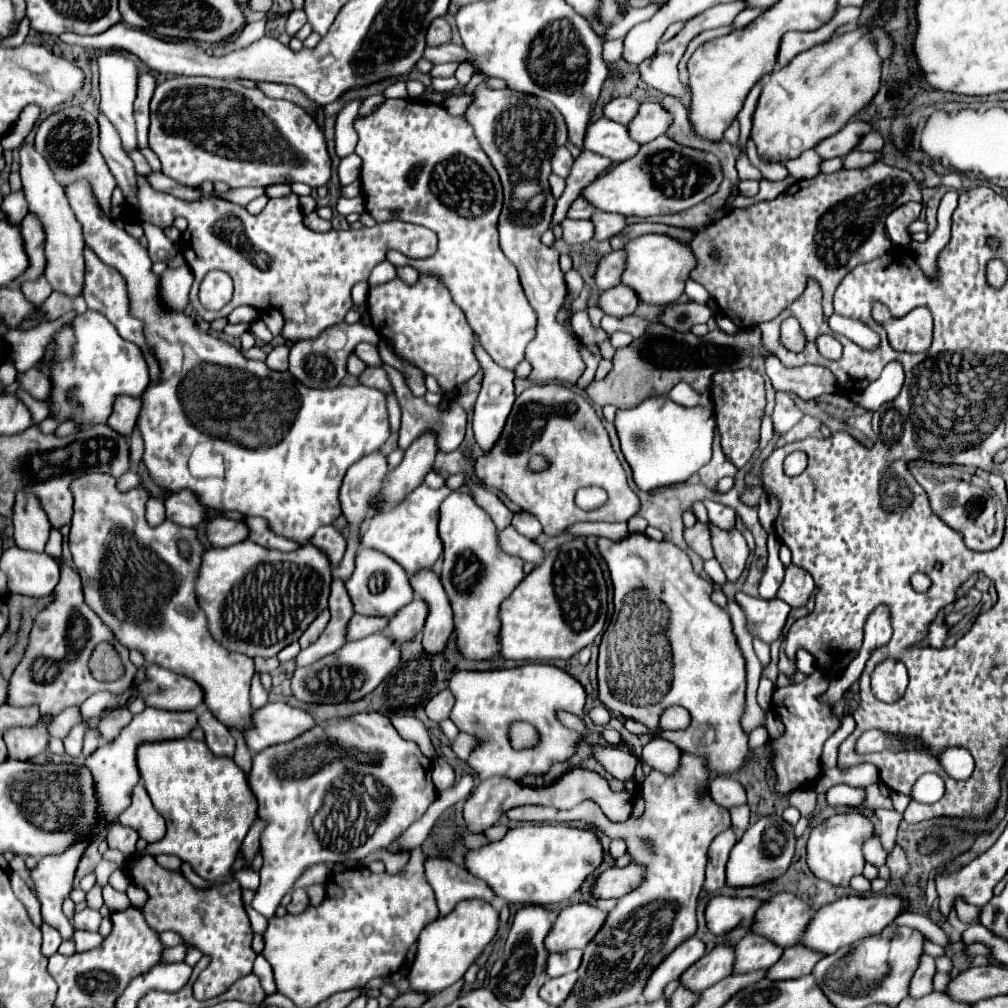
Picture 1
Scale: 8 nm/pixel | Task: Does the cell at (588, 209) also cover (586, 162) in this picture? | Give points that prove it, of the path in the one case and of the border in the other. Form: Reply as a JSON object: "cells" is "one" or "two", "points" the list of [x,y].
{"cells":"two","points":[[567,218],[567,213],[569,212],[571,205],[577,199],[580,199],[582,196]]}

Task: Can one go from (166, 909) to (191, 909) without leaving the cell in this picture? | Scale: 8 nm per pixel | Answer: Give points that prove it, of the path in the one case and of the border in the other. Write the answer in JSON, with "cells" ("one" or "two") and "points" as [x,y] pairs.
{"cells":"one","points":[[178,911]]}

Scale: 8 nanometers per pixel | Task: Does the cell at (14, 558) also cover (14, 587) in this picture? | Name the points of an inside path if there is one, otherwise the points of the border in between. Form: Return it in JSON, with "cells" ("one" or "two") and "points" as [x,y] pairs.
{"cells":"one","points":[[14,573]]}

